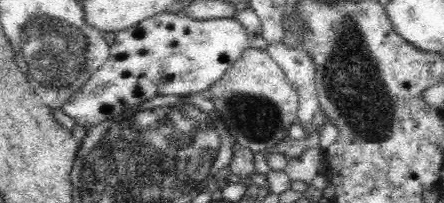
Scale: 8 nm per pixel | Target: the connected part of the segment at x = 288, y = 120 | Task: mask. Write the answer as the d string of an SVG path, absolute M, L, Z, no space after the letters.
M245 49L207 94L231 137L254 154L287 140L289 126L298 119L297 92L275 59L261 49Z

